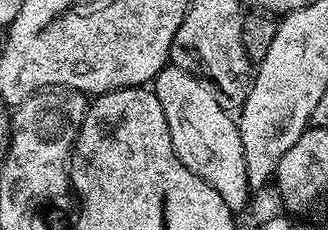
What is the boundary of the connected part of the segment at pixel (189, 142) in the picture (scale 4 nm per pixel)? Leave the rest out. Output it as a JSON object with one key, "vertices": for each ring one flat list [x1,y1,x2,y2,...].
{"vertices":[[172,62,154,77,151,87,159,98,159,106,163,106,163,118,167,118,167,130,171,134,171,146,177,160,183,162,187,170,203,178,207,186,219,190,219,198,227,202,233,213,240,213,245,204,245,192,250,191,250,186,236,119,219,106,219,102,215,102,215,94,204,80,187,74]]}

